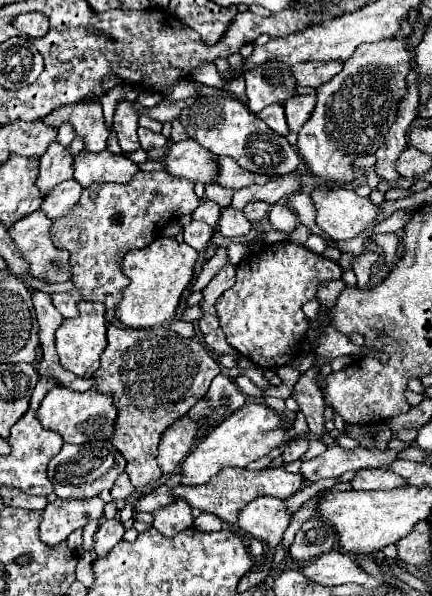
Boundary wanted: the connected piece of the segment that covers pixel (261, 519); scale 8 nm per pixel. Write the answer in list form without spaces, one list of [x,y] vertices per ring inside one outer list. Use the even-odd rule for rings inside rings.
[[[261,496],[249,502],[239,512],[239,528],[247,532],[249,536],[263,540],[263,544],[269,546],[265,558],[253,565],[250,572],[260,572],[275,554],[277,544],[283,540],[283,532],[287,530],[291,520],[291,514],[287,512],[283,500]]]

